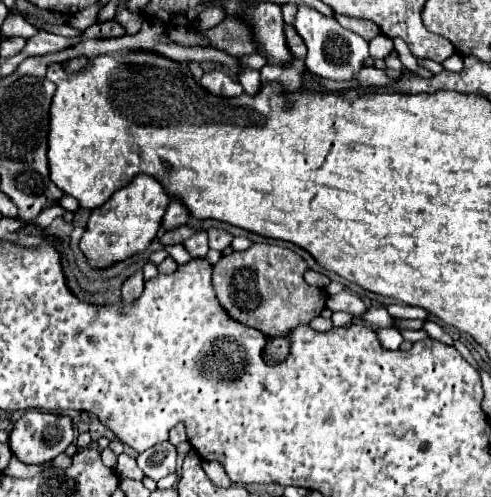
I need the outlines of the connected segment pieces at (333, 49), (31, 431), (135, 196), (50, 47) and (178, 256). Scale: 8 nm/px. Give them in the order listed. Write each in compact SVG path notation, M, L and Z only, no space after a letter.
M304 4L298 6L298 12L294 16L292 26L300 34L300 38L304 40L304 44L308 48L306 68L316 76L322 76L322 78L328 78L328 80L338 80L338 82L352 80L354 74L360 68L364 68L362 60L370 56L368 42L364 38L360 38L352 30L342 28L334 18L320 14L318 10L314 10L310 6L304 6Z
M28 410L14 424L14 430L10 432L10 450L24 464L46 464L46 462L54 460L58 454L62 454L72 444L72 440L74 440L74 426L68 416L40 412L40 410Z
M136 176L132 184L114 192L106 204L92 210L86 232L80 238L80 250L84 252L88 264L92 268L108 268L138 252L144 252L156 238L168 202L170 196L152 176Z
M38 32L34 38L28 38L28 42L22 48L20 56L24 60L28 56L50 54L50 52L58 52L58 50L72 48L72 46L76 46L80 42L82 42L80 38L64 38L64 36L56 36L56 34L50 34L50 32Z
M182 244L166 246L164 249L177 262L178 265L185 264L191 260L190 254L185 250Z

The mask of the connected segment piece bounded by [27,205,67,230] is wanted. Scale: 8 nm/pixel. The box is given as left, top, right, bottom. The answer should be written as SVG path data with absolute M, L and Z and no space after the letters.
M54 205L51 208L45 208L41 211L41 213L32 220L27 222L28 225L34 225L41 230L45 230L47 227L50 226L52 221L59 215L63 216L67 211L64 210L61 206Z

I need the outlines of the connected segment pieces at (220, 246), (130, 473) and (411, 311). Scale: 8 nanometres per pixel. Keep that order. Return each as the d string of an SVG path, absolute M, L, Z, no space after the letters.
M216 228L208 230L208 246L212 250L218 250L218 252L226 250L230 246L230 240L232 240L232 236L228 232L222 232L222 230L216 230Z
M120 454L120 456L118 456L116 474L118 474L120 478L126 476L126 478L132 478L132 480L144 480L144 474L142 474L142 470L138 468L136 460L130 458L128 454Z
M392 304L392 306L388 306L388 312L396 320L412 320L412 318L426 320L428 318L428 312L424 308L414 308L414 306L406 306L406 304Z

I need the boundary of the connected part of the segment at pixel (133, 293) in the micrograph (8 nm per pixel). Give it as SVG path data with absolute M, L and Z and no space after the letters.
M136 272L134 276L130 276L124 286L122 286L122 300L126 304L132 304L134 300L138 300L138 296L144 290L144 280L142 280L142 272Z

